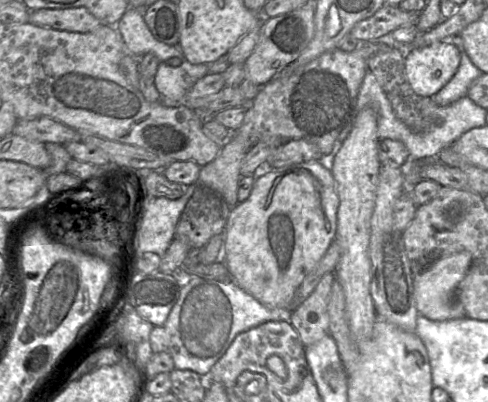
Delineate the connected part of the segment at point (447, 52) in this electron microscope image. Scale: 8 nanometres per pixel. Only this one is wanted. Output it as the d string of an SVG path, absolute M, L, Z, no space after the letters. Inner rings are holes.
M450 41L411 48L405 54L405 74L413 91L423 97L437 94L455 75L459 49Z

